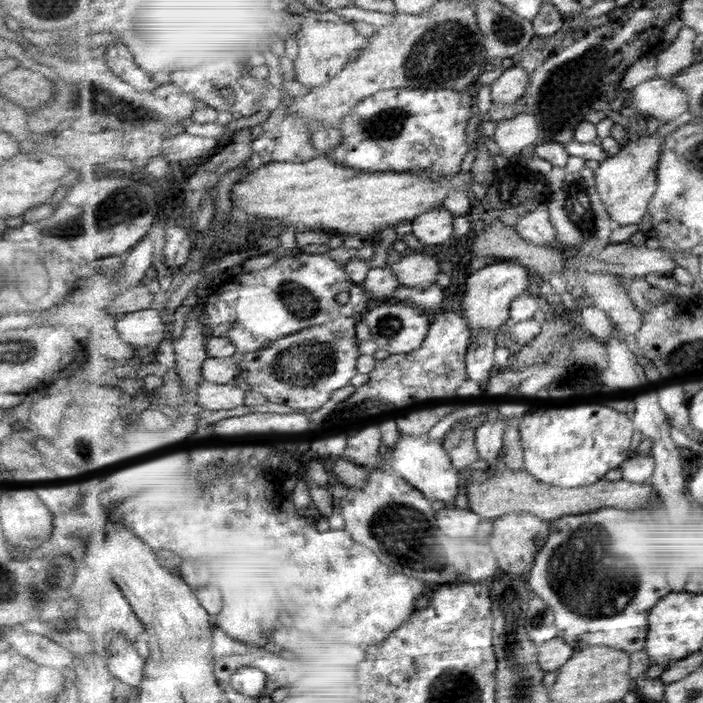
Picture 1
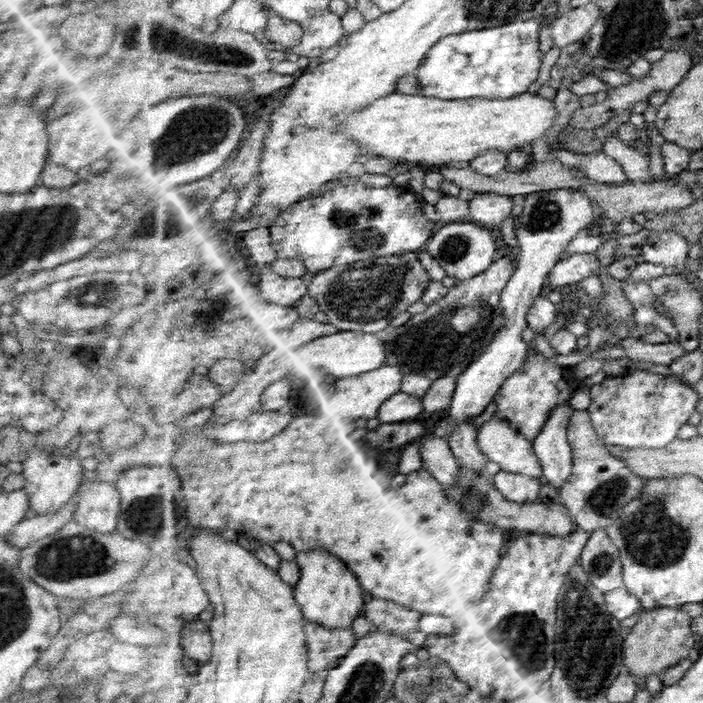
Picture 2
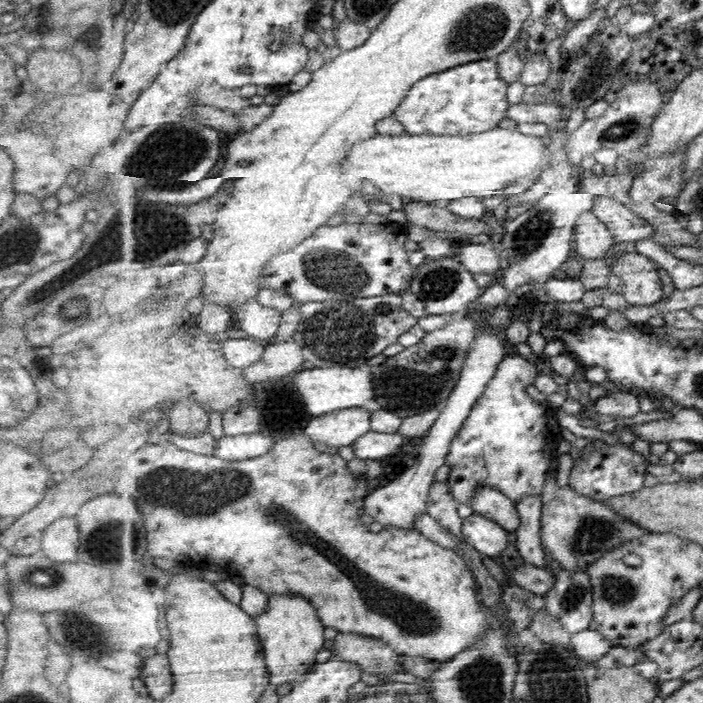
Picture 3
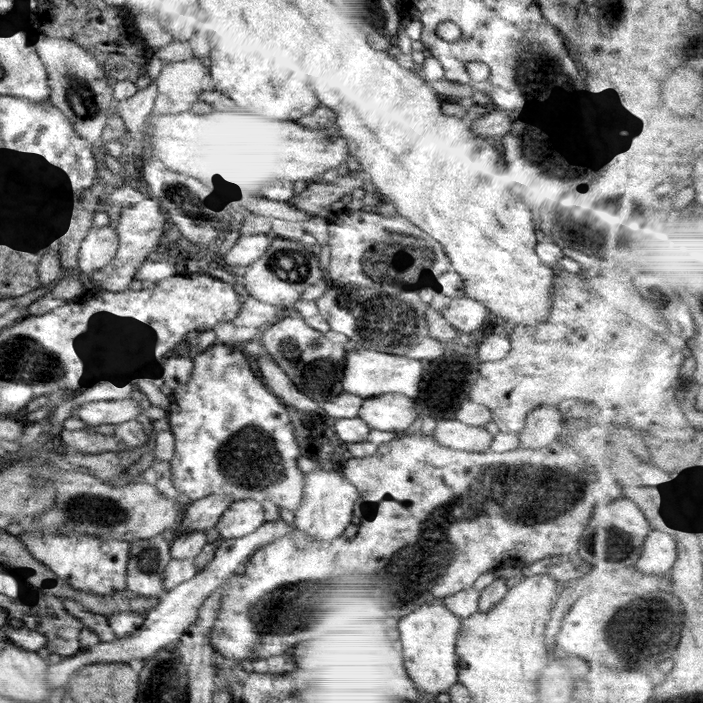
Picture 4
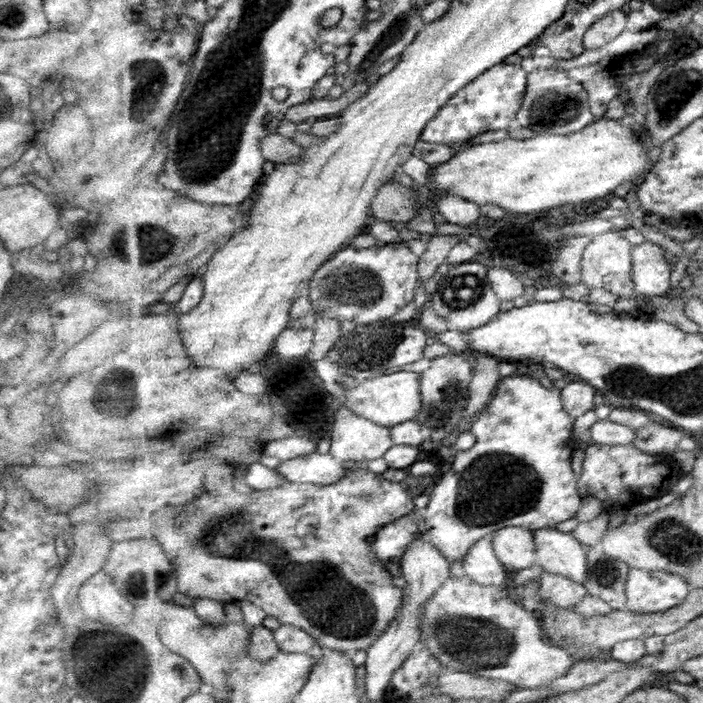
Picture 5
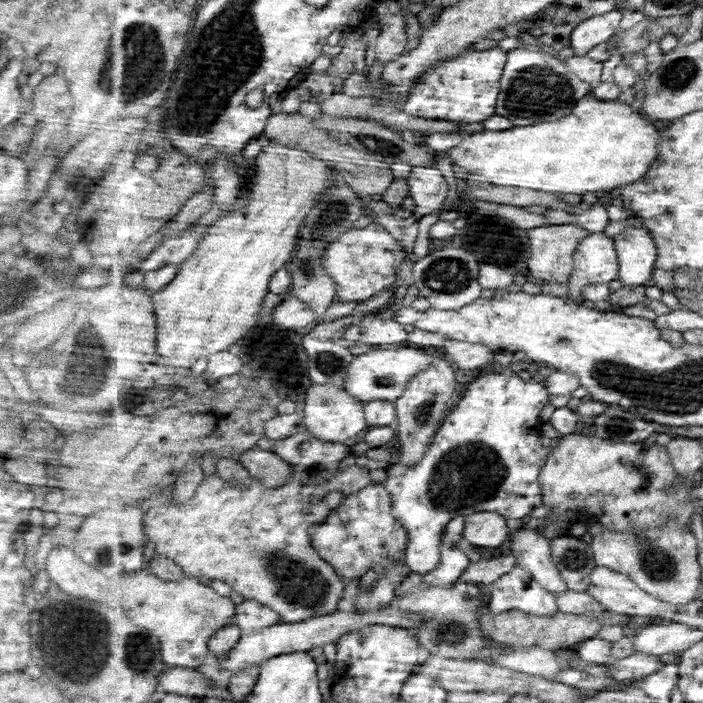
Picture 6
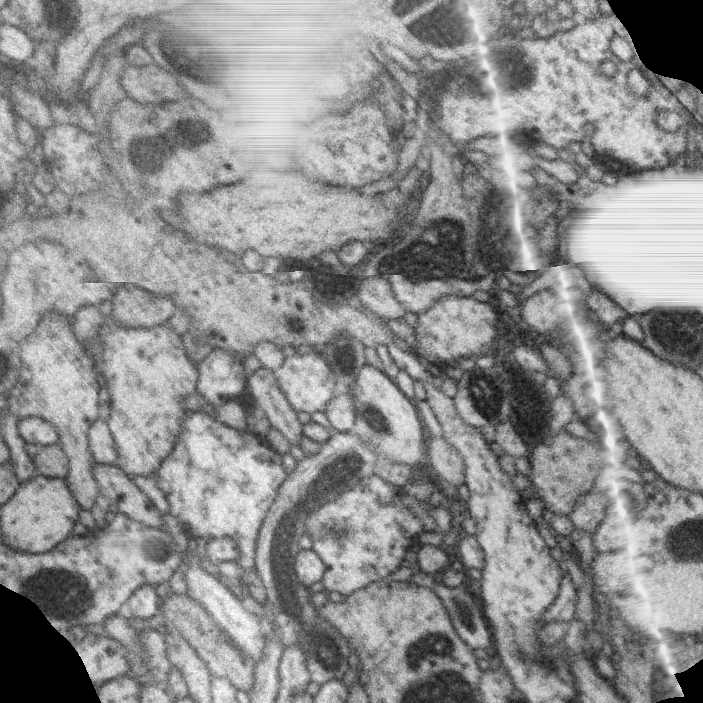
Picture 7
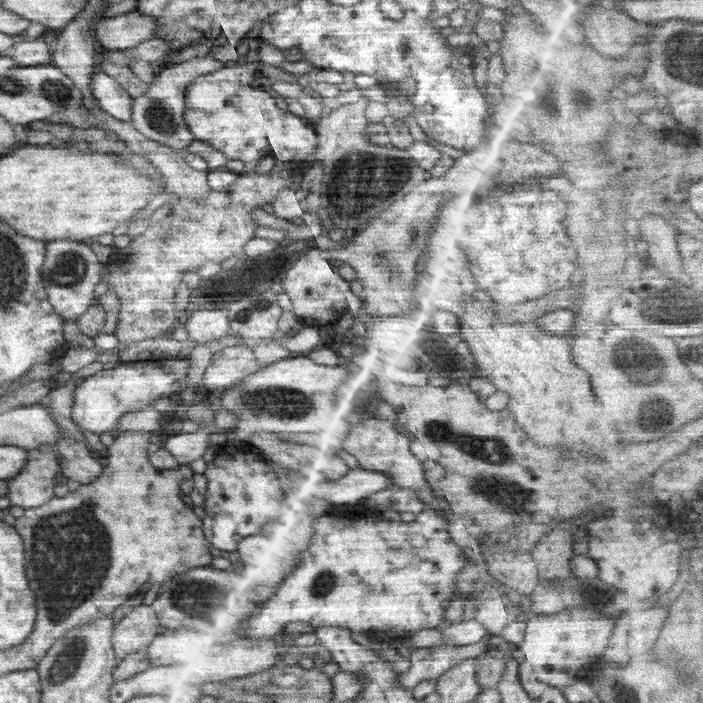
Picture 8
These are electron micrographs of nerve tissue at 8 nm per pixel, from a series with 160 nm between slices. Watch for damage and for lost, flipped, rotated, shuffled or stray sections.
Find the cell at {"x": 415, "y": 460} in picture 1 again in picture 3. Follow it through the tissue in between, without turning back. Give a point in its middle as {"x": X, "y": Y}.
{"x": 490, "y": 502}

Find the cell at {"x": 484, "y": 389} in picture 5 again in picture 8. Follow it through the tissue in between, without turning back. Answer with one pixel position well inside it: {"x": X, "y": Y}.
{"x": 231, "y": 365}

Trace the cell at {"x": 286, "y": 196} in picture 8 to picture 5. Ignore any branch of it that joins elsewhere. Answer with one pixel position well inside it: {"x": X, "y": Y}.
{"x": 457, "y": 210}

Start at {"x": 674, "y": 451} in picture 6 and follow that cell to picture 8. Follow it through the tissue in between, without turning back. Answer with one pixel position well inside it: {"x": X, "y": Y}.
{"x": 33, "y": 486}

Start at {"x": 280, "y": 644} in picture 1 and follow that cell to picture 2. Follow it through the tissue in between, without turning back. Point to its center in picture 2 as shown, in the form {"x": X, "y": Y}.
{"x": 386, "y": 615}

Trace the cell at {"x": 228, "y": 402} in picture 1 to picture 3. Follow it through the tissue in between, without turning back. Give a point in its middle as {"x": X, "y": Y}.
{"x": 242, "y": 354}

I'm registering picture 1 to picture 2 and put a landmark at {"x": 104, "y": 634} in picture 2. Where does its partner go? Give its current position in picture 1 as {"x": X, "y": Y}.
{"x": 32, "y": 664}

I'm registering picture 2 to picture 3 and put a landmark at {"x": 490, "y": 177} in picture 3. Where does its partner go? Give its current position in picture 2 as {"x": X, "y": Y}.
{"x": 533, "y": 134}

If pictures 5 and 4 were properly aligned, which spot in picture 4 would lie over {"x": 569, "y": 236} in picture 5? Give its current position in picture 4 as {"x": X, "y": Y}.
{"x": 174, "y": 210}

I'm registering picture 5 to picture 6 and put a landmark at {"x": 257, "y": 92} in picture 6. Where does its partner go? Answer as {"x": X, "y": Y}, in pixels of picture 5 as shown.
{"x": 267, "y": 117}

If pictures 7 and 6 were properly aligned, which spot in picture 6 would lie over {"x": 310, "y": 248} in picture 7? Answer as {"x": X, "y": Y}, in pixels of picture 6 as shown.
{"x": 245, "y": 311}

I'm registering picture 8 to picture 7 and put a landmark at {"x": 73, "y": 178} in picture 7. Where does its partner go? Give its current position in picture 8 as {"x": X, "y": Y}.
{"x": 681, "y": 475}

